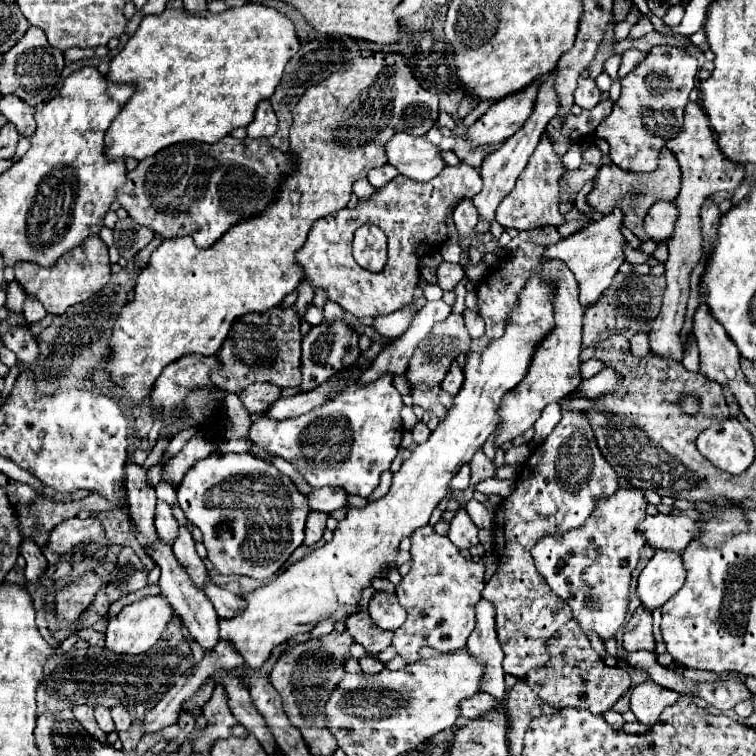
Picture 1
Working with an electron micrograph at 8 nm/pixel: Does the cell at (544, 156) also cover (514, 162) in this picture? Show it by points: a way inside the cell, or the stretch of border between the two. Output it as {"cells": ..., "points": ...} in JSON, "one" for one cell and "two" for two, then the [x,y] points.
{"cells":"two","points":[[495,219],[499,204],[515,187],[517,178],[525,169],[541,136],[546,133]]}

